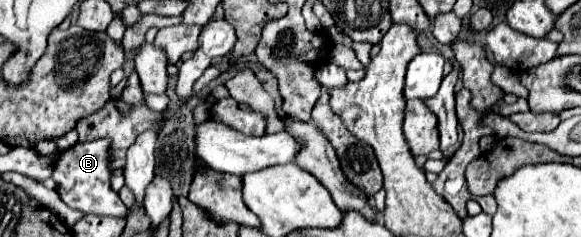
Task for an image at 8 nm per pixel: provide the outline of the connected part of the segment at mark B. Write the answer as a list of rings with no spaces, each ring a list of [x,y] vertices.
[[[95,139],[89,143],[77,143],[57,157],[51,179],[55,181],[55,191],[59,193],[63,203],[81,213],[93,213],[93,215],[125,217],[129,213],[119,195],[111,189],[113,169],[109,167],[111,161],[109,147],[111,147],[109,139]]]

